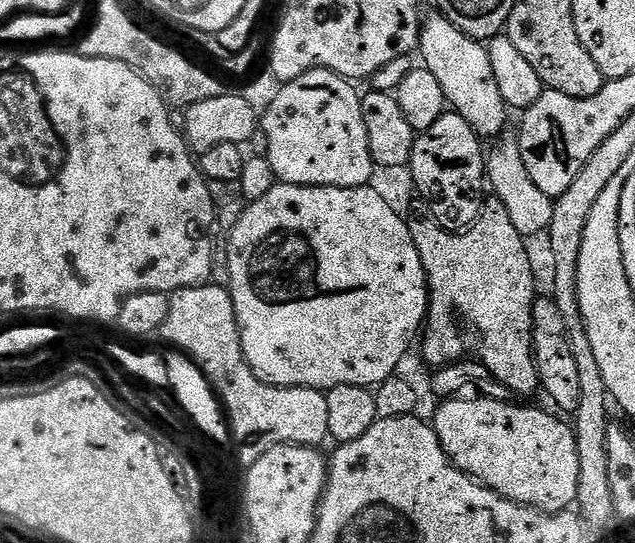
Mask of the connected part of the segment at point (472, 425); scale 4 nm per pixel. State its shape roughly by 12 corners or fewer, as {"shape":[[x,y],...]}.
{"shape":[[443,399],[447,457],[506,499],[577,504],[573,426],[538,407]]}

